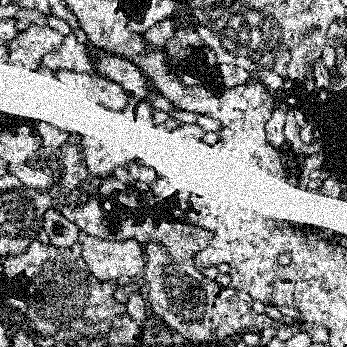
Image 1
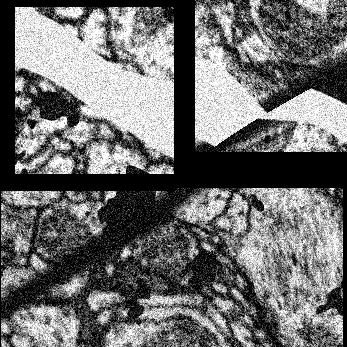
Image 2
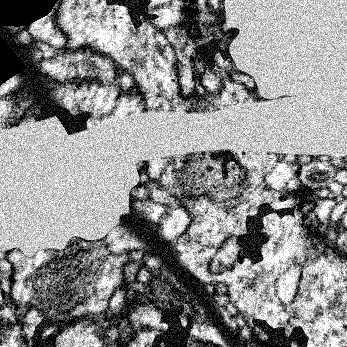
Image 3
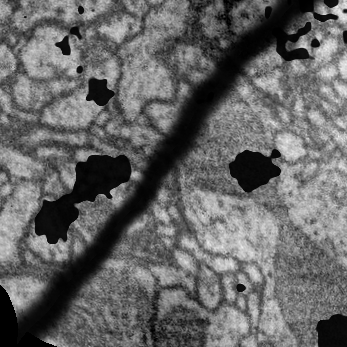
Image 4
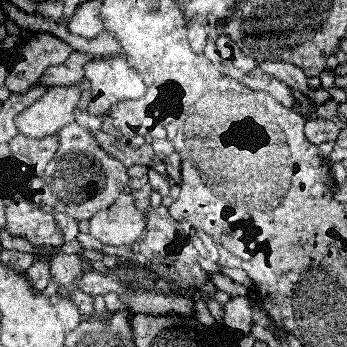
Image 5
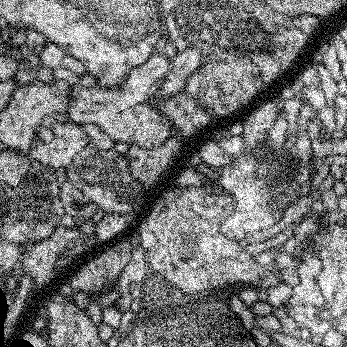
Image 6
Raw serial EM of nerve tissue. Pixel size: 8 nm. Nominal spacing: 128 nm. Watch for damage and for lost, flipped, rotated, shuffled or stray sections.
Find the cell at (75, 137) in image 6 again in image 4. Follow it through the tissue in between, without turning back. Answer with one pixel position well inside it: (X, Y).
(74, 113)

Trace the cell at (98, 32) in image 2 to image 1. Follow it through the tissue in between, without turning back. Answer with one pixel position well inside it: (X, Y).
(59, 7)

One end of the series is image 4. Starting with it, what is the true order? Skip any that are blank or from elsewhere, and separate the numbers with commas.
4, 5, 2, 3, 1, 6

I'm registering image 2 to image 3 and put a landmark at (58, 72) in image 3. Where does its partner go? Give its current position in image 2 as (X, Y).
(91, 140)

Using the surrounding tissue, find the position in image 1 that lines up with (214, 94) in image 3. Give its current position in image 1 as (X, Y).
(229, 73)

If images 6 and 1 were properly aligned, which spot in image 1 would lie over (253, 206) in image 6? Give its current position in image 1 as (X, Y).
(228, 240)

